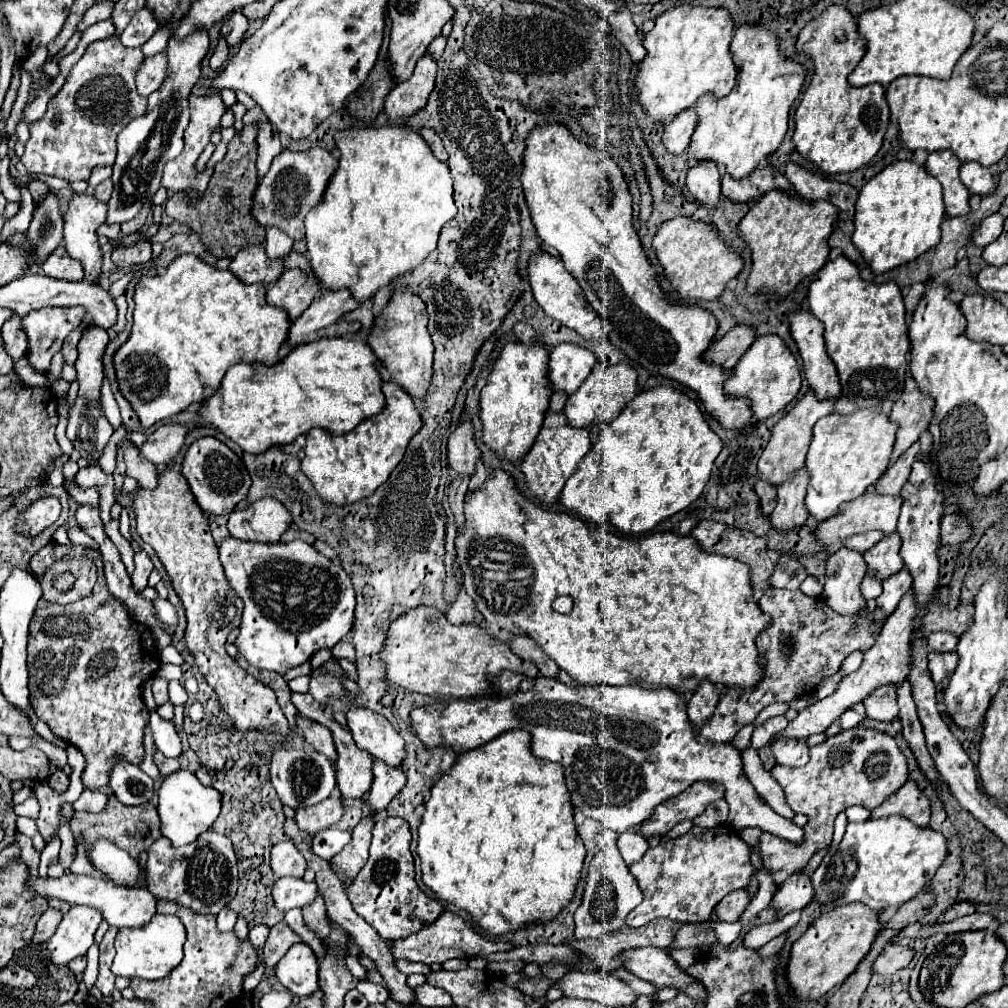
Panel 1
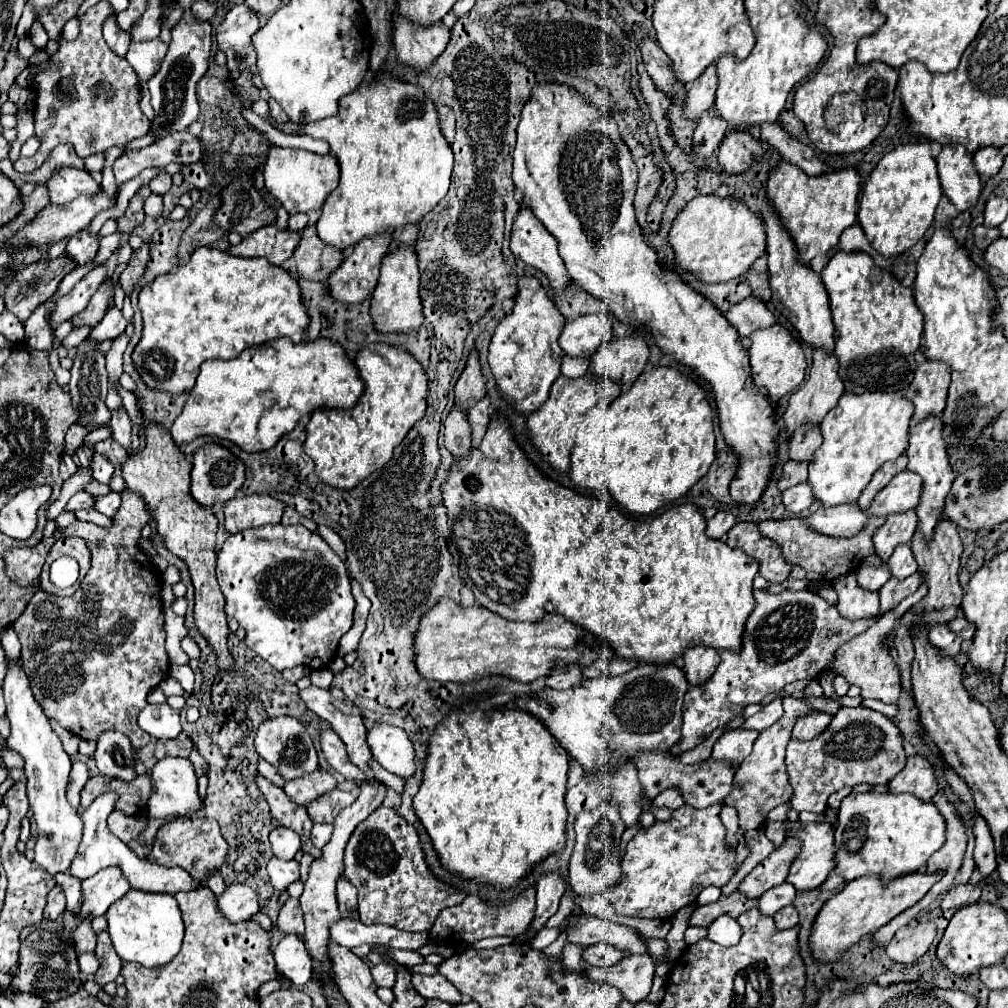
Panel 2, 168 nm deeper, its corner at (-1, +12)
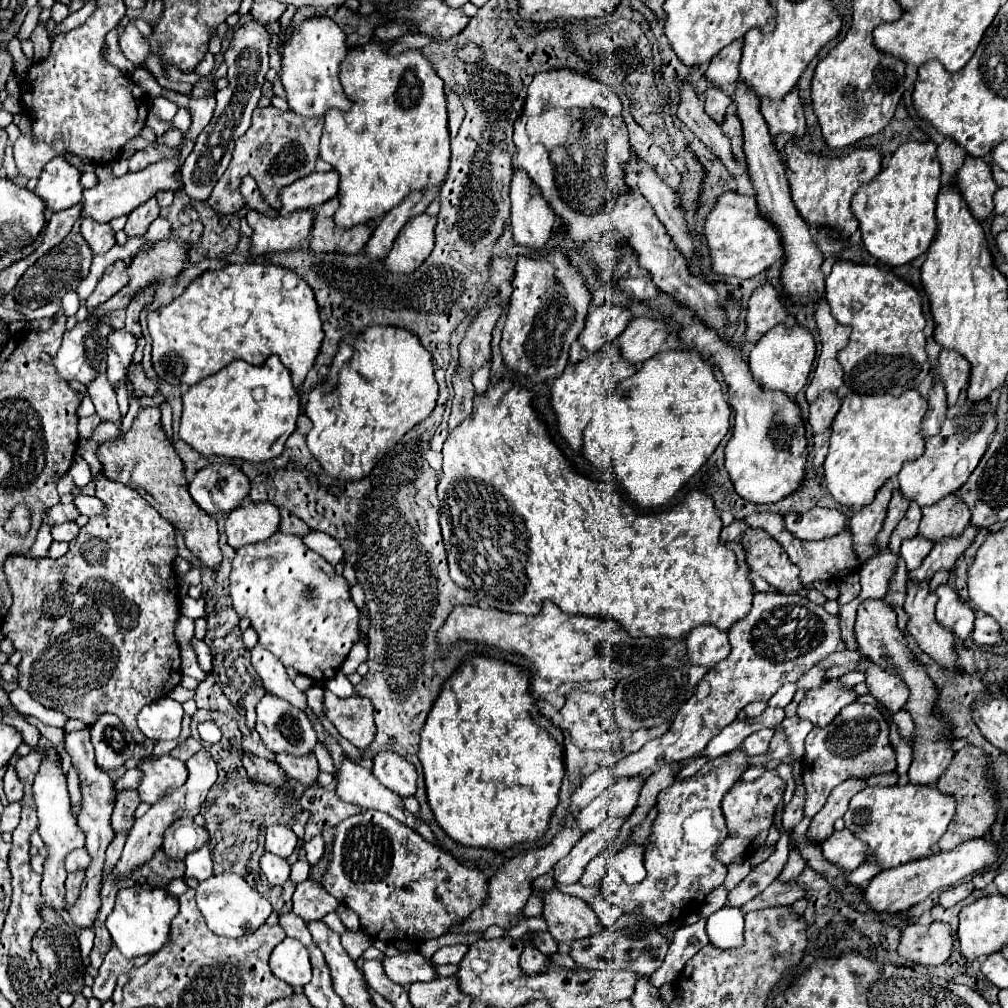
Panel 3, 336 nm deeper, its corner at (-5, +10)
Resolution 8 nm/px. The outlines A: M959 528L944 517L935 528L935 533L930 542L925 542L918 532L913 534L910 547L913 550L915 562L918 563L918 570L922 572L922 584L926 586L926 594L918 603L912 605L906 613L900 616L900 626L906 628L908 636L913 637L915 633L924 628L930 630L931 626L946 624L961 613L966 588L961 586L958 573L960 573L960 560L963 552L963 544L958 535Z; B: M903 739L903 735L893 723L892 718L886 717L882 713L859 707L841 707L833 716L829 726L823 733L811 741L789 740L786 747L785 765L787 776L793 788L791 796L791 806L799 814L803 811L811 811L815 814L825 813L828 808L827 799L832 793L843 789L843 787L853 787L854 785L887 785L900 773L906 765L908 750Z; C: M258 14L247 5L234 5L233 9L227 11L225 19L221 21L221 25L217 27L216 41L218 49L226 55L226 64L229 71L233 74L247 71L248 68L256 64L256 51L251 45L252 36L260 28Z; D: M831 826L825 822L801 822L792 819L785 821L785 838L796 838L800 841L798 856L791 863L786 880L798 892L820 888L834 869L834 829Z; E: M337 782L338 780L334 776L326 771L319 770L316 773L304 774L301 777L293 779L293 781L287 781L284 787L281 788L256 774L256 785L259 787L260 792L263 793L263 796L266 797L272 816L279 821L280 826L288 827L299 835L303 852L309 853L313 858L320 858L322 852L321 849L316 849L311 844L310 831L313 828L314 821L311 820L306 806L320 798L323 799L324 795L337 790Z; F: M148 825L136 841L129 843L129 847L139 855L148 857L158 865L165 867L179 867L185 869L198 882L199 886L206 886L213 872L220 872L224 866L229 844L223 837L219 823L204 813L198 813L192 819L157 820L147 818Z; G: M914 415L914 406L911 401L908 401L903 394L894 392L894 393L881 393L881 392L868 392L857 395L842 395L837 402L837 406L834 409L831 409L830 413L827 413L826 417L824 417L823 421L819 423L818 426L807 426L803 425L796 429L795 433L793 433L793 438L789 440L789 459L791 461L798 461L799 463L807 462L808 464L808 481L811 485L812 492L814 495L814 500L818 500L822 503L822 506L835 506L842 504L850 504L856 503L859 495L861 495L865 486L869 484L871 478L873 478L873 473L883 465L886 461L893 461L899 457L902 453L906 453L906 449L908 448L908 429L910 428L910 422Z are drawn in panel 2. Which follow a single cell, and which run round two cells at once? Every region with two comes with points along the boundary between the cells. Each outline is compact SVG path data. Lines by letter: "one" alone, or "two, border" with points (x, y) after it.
A: one
B: one
C: one
D: one
E: two, border (282, 788), (295, 803), (305, 807)
F: two, border (165, 821), (157, 830), (152, 840), (148, 856)
G: two, border (818, 426), (821, 443), (814, 451), (812, 459), (807, 463)

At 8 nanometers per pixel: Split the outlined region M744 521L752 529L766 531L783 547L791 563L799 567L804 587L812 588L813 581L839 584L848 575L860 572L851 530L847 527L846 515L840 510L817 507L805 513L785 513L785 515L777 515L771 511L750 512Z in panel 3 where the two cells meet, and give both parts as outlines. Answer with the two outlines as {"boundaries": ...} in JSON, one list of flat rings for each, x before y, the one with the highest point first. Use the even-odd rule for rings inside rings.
{"boundaries":[[[817,507,805,513,785,513,782,516,787,531,803,541,830,538,847,527,846,515,837,509]],[[771,511,750,512,745,516,744,521,752,529,763,529,763,531,766,531,772,539,775,539,783,547,791,563,799,567,800,578,804,587,812,588,813,581,839,584,848,575,860,572,859,559,857,559,855,554,851,530,848,527,843,532,830,538,820,541,803,541,796,539,791,535,790,531,787,531,783,522,783,516,777,515,777,513,771,513]]]}

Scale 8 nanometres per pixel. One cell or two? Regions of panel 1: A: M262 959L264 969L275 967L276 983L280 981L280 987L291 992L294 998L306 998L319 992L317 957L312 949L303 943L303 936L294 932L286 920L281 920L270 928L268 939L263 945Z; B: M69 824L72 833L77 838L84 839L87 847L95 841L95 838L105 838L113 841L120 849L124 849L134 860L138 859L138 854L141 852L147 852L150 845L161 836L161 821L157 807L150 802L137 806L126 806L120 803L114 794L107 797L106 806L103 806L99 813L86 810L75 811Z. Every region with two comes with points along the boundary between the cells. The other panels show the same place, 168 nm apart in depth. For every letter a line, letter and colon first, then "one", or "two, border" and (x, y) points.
A: two, border (302, 942), (298, 941), (294, 944), (277, 961), (275, 966)
B: one

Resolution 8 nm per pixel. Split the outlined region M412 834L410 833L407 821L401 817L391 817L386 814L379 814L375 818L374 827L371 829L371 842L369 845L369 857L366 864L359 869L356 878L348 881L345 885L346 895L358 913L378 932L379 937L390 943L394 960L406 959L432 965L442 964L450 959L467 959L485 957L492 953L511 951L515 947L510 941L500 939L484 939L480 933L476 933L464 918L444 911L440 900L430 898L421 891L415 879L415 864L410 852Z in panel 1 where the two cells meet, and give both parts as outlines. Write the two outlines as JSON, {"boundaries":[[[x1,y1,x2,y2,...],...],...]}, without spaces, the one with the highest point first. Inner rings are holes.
{"boundaries":[[[386,813,379,814,375,818,373,829,371,829,369,857,367,857,366,864,359,869,356,878,348,881,345,885,346,895,352,908,354,908,354,912,360,914,378,932,379,937,389,943,405,939,423,927,431,925,444,912,441,901,432,899,423,893,414,880,415,864,410,852,411,840,412,834,406,820,401,819,401,817,388,817]],[[444,911,434,923,423,927,413,935,390,943,394,960,406,959,407,961,420,962,429,966,432,963,442,964,450,959,470,960,479,956,485,957,492,953,511,951,513,947,515,946,510,941,484,939,480,933,476,933,472,929,464,918,451,913,451,911]]]}

